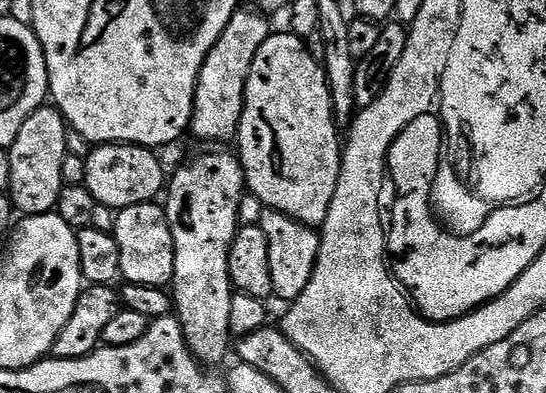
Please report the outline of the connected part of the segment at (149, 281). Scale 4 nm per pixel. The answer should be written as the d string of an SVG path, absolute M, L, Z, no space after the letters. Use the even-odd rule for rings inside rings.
M160 202L140 203L117 211L117 220L112 235L119 245L121 279L126 284L151 285L168 288L173 281L175 249L171 237L171 225Z

